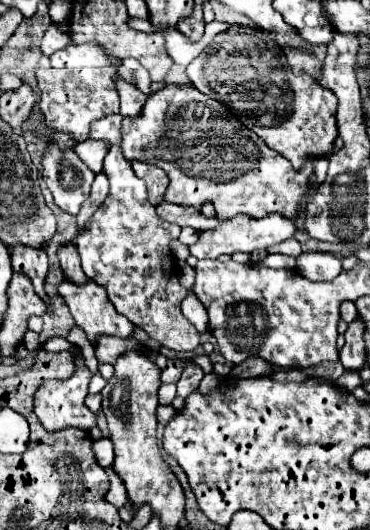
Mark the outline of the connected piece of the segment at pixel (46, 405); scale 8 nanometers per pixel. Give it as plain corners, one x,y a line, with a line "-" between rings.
76,355
76,373
66,379
66,381
46,381
34,397
34,413
38,415
40,423
46,427
46,431
56,433
62,431
66,427
76,427
82,431
90,431
96,425
96,415
84,405
84,397
88,395
88,383
92,373
88,371
88,367
84,365
82,355

